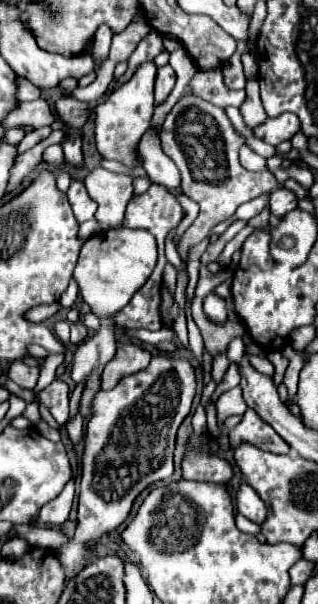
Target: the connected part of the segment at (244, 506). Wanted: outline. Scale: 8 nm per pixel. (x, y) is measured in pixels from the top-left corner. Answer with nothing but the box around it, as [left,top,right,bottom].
[236,484,268,524]

